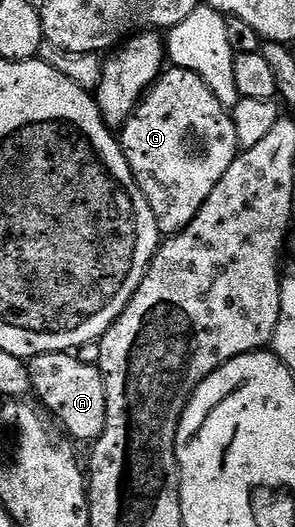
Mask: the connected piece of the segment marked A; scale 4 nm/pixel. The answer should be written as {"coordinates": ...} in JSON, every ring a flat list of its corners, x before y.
{"coordinates":[[51,351,35,355,33,359,27,360,27,365,28,376,32,382,31,394,40,398,39,406,45,412,50,411,78,442,88,445,99,439,106,425,106,385,99,366,85,365,83,361,79,360,76,353,66,351]]}

